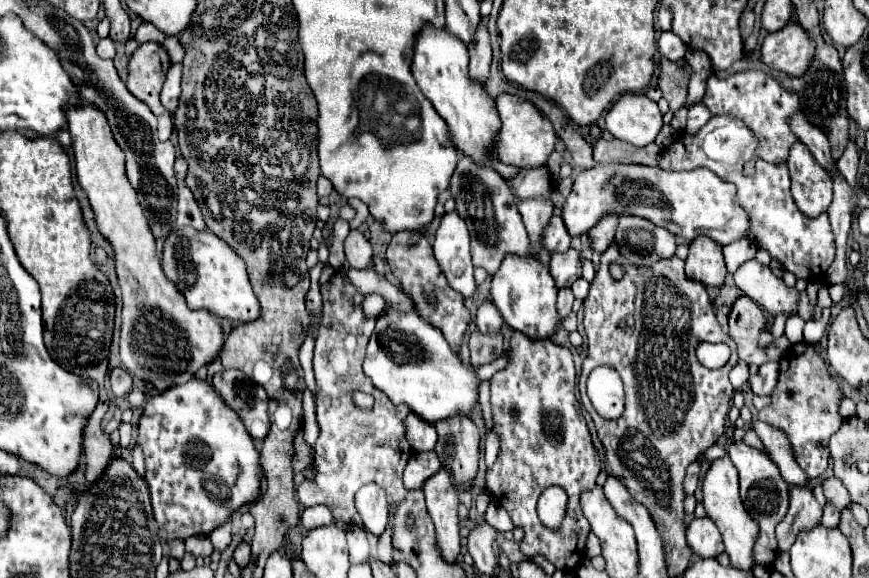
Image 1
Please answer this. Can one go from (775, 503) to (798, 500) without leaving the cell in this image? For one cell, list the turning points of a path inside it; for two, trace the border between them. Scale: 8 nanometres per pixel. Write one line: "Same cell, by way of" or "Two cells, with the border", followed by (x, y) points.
Two cells, with the border (778, 553), (775, 530), (777, 524), (785, 517), (789, 507), (789, 485)

